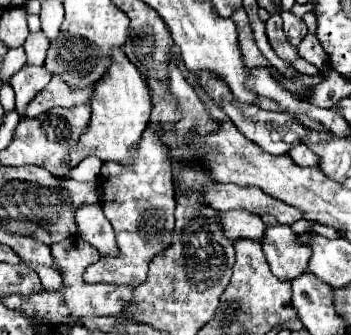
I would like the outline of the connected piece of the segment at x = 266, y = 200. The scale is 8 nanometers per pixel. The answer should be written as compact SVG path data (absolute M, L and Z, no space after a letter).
M210 184L206 188L206 204L218 210L248 210L254 214L268 212L278 218L280 224L292 224L302 218L302 212L288 206L258 188L242 188L236 184Z

